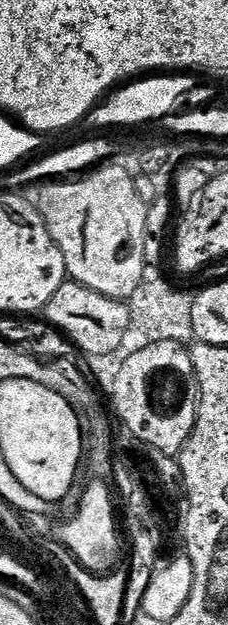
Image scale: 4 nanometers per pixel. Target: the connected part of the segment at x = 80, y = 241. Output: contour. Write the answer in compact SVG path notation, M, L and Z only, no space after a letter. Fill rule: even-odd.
M112 162L89 178L77 182L46 183L38 189L37 207L53 242L65 258L68 277L97 294L127 302L143 285L143 271L149 263L145 258L149 206L137 194L135 176L117 165L118 163Z

